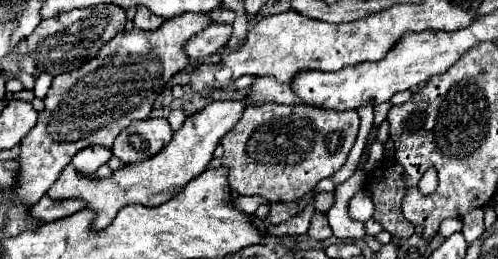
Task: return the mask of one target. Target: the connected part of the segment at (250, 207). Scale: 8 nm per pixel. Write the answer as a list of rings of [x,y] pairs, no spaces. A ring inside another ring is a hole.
[[[239,196],[239,198],[235,200],[235,206],[237,206],[239,210],[243,210],[243,212],[249,212],[249,214],[253,214],[261,204],[271,206],[267,200],[259,198],[259,196]]]

